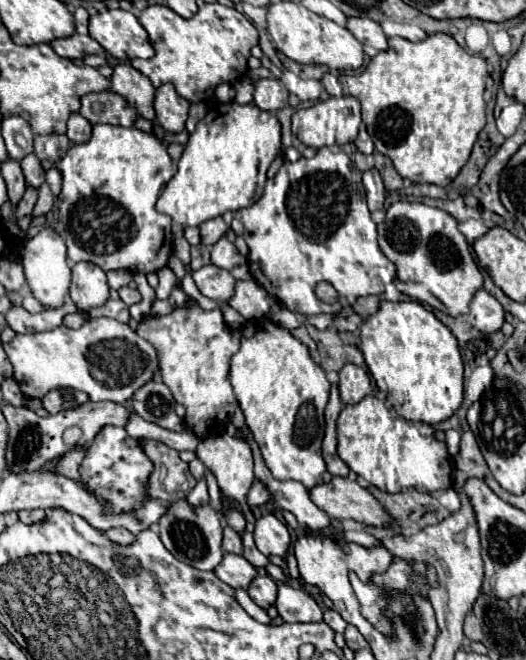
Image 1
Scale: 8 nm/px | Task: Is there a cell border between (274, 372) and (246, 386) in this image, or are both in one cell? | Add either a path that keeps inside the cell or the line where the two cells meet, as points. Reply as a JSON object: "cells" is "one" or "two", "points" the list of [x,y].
{"cells":"one","points":[[261,381]]}

